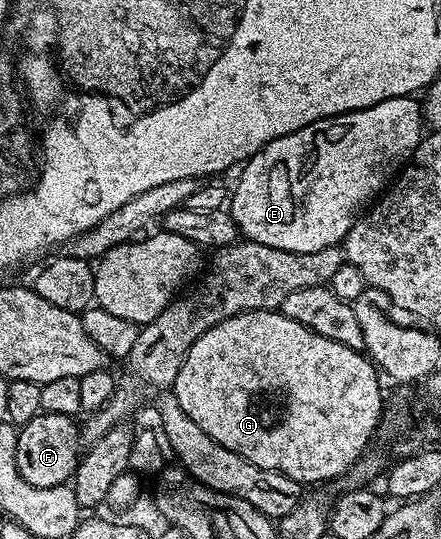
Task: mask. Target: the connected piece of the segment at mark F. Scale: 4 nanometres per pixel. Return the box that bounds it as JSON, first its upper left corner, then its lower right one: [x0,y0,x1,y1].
[17,412,81,489]

